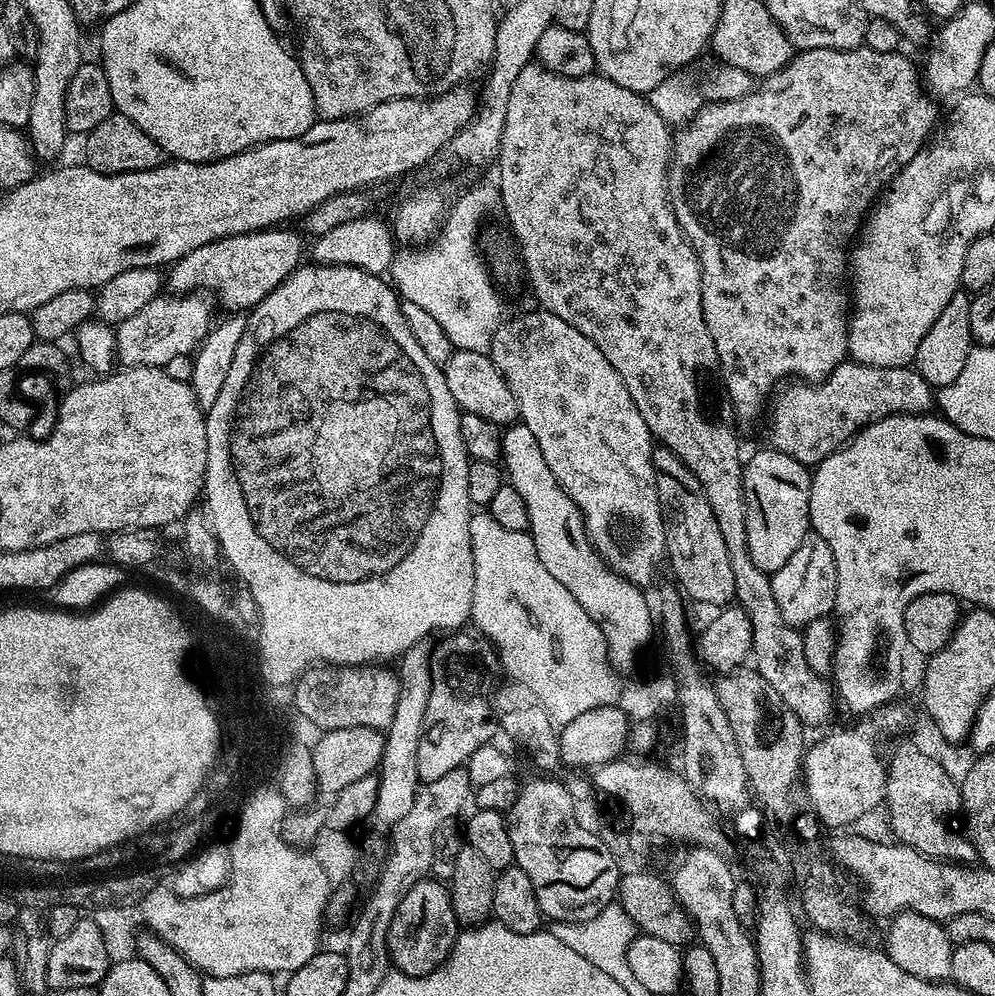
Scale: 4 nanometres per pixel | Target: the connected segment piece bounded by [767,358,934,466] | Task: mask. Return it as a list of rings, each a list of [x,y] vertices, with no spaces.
[[[848,358],[825,380],[789,384],[792,384],[789,388],[781,387],[771,401],[772,421],[768,424],[767,443],[805,466],[821,464],[868,424],[887,416],[922,416],[934,408],[932,385],[912,366],[883,368],[858,364]]]

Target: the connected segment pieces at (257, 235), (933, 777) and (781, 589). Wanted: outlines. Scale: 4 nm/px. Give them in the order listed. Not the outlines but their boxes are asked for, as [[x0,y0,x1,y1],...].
[[166,226,306,314],[884,744,978,862],[771,534,838,629]]

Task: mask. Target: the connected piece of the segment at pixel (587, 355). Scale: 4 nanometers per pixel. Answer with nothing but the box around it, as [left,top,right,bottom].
[490,310,666,586]

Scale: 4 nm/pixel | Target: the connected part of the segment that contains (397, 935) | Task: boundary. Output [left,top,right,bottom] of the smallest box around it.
[388,878,458,976]

